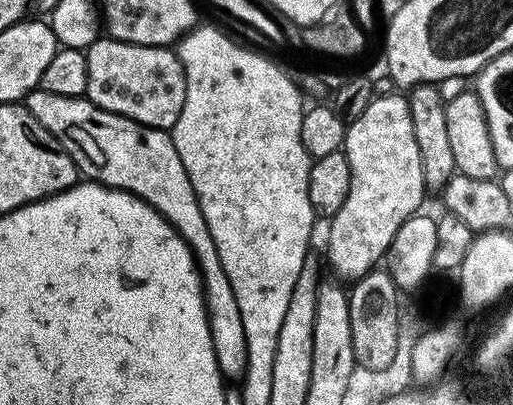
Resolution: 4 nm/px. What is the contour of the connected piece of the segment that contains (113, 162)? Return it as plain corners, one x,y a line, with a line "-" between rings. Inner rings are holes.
39,87
28,94
26,106
30,115
69,153
70,159
87,180
142,198
176,228
178,235
190,247
196,267
200,270
200,282
204,285
204,310
208,313
210,339
220,375
225,379
243,378
248,366
248,352
238,299
234,299
234,287
230,287
230,279
226,279
226,271
222,271
218,247
214,247
210,227
206,227
190,175
186,175
186,167
182,167
182,159
178,159
178,151
174,151
171,132
146,127
129,117
100,109
84,97
50,95
50,91

